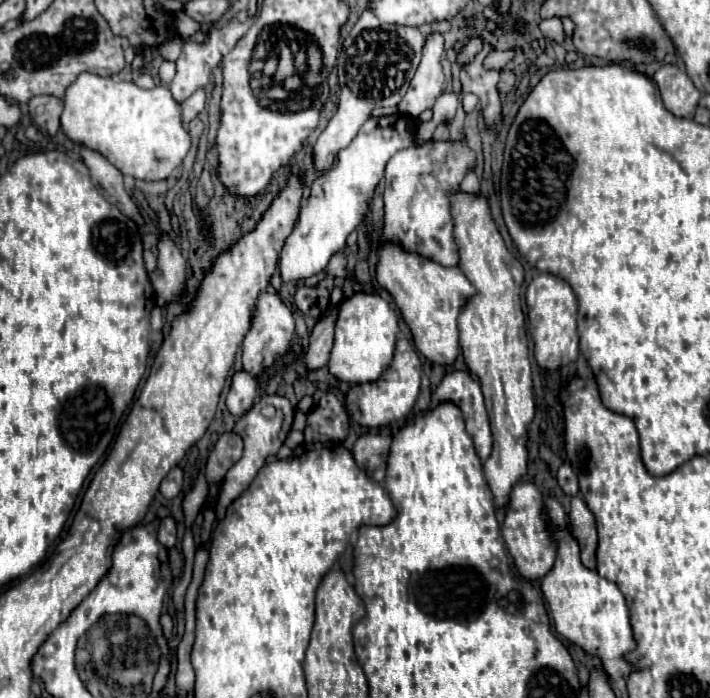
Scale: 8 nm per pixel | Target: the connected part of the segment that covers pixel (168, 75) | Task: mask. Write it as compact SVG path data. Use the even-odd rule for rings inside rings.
M162 61L162 65L160 65L160 79L162 79L162 83L164 85L168 85L170 81L172 81L172 77L176 75L176 63L174 61Z

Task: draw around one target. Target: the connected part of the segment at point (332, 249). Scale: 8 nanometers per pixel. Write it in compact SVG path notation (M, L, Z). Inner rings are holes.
M394 113L388 117L370 117L354 141L336 155L332 169L324 171L310 185L310 197L306 199L296 229L286 239L280 253L280 277L284 283L298 281L320 273L330 257L346 247L346 237L364 221L370 209L370 201L376 193L380 179L384 177L386 161L402 147L418 145L416 123L410 115Z

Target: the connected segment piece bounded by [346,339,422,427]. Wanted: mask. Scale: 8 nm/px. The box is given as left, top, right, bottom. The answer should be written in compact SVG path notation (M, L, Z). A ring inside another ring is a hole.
M398 339L394 361L392 361L390 369L384 373L384 377L374 383L354 385L348 391L348 395L346 395L348 419L354 417L354 421L360 423L362 427L382 427L382 425L388 425L392 421L406 417L418 401L420 379L422 379L422 361L420 361L418 353L414 351L414 347L410 345L408 339Z

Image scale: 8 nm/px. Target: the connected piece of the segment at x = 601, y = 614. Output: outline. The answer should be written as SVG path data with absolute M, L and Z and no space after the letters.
M548 497L546 499L546 511L550 525L554 529L554 537L558 541L558 557L550 573L542 579L542 593L548 601L550 613L554 617L556 631L568 639L570 643L576 643L584 649L586 655L592 655L602 661L602 671L608 675L610 681L614 679L628 679L630 673L636 671L636 665L632 665L626 655L636 649L636 641L630 627L630 615L624 601L624 595L620 589L600 577L596 571L586 569L580 563L580 549L576 539L564 529L566 525L566 513L564 507Z

